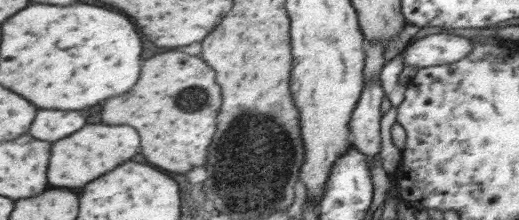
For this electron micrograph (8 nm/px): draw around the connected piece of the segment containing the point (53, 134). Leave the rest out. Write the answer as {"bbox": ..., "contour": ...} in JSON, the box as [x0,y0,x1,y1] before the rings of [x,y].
{"bbox":[31,110,85,142],"contour":[[[39,110],[39,118],[35,118],[35,126],[31,126],[31,134],[39,140],[57,142],[85,126],[85,116],[81,112],[63,112],[63,110]]]}

